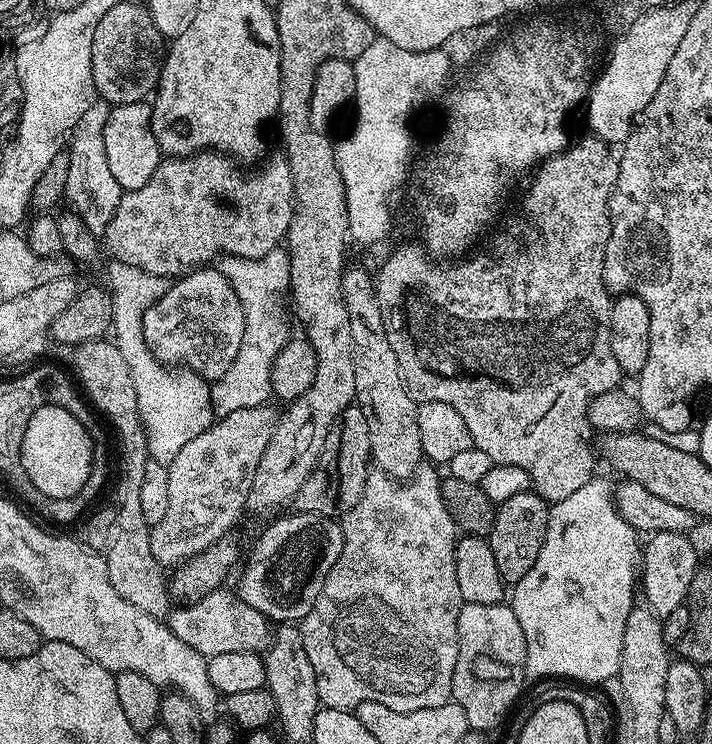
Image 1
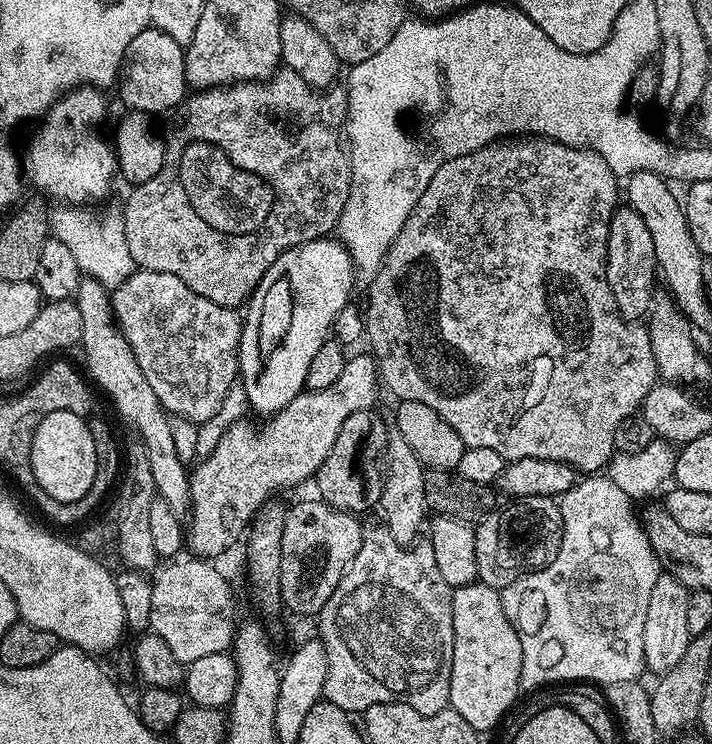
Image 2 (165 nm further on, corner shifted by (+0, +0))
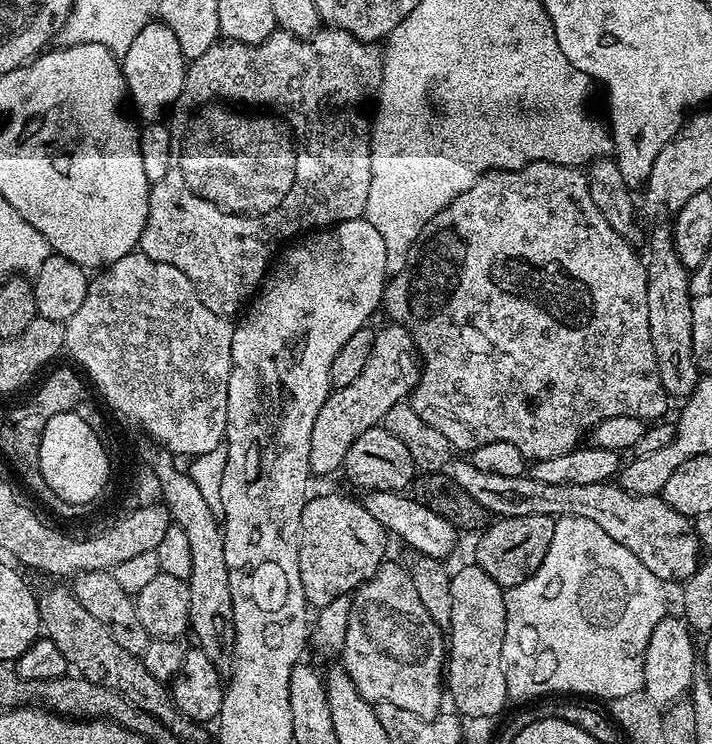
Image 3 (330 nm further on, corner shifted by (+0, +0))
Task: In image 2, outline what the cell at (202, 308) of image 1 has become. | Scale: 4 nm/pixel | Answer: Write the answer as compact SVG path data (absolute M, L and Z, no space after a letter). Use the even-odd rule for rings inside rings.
M133 271L110 295L120 333L134 350L134 358L165 413L181 416L192 426L206 423L238 380L241 313L194 294L182 278L161 272Z

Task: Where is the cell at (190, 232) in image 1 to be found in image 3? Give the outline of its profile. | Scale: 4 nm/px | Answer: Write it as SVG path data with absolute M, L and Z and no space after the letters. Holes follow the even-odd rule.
M328 26L307 38L277 30L270 33L261 44L233 44L231 42L212 44L210 50L202 54L202 58L191 61L187 65L179 100L171 109L172 120L170 119L168 124L170 170L166 170L166 178L151 185L148 194L148 217L140 235L139 251L149 256L154 262L166 262L166 266L174 266L182 270L182 274L190 278L200 301L210 306L214 314L229 318L235 317L249 303L253 293L259 289L273 263L277 249L287 245L289 241L301 234L327 230L334 224L341 224L347 220L359 220L364 216L366 198L370 198L370 174L372 173L370 170L370 150L372 149L370 109L373 107L383 80L384 53L381 45L354 38L354 34L341 28Z

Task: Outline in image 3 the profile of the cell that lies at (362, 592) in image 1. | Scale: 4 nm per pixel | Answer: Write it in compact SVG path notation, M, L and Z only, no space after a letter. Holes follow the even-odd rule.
M385 562L365 584L360 585L351 597L350 626L346 626L346 642L342 653L342 667L350 674L350 682L373 702L390 702L390 706L402 706L423 720L433 720L441 715L440 703L446 700L446 636L436 625L434 618L418 599L414 590L411 571L400 564Z

